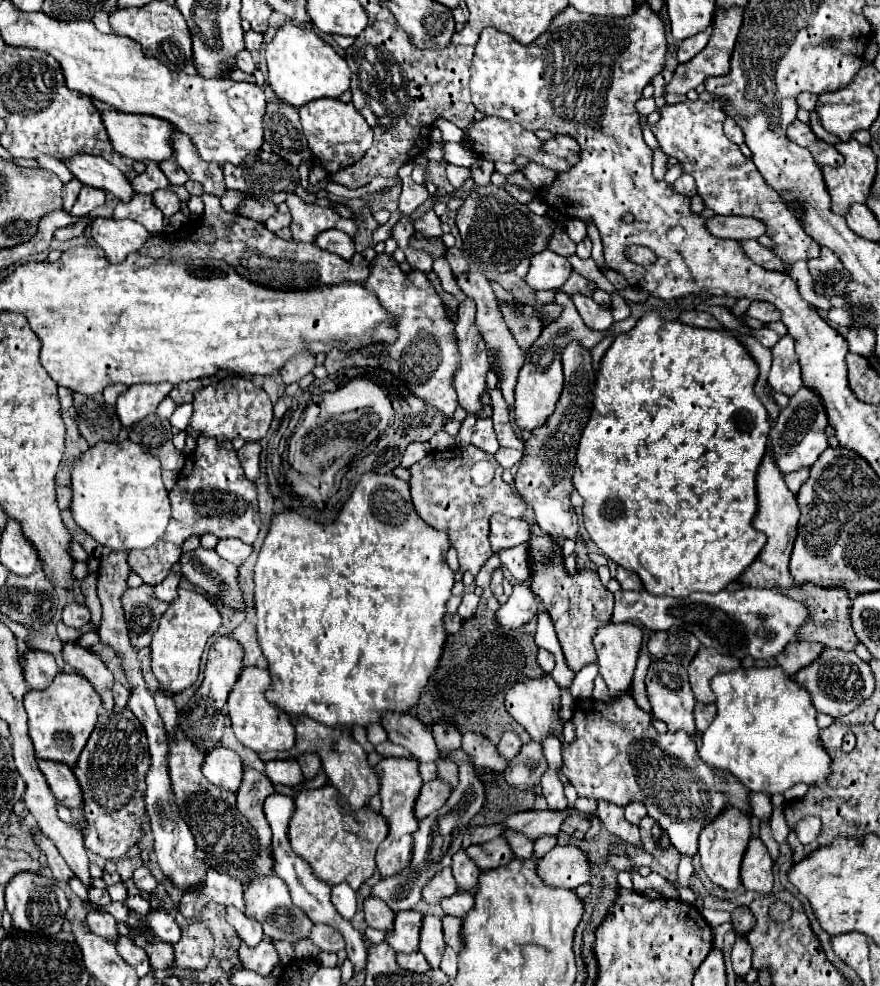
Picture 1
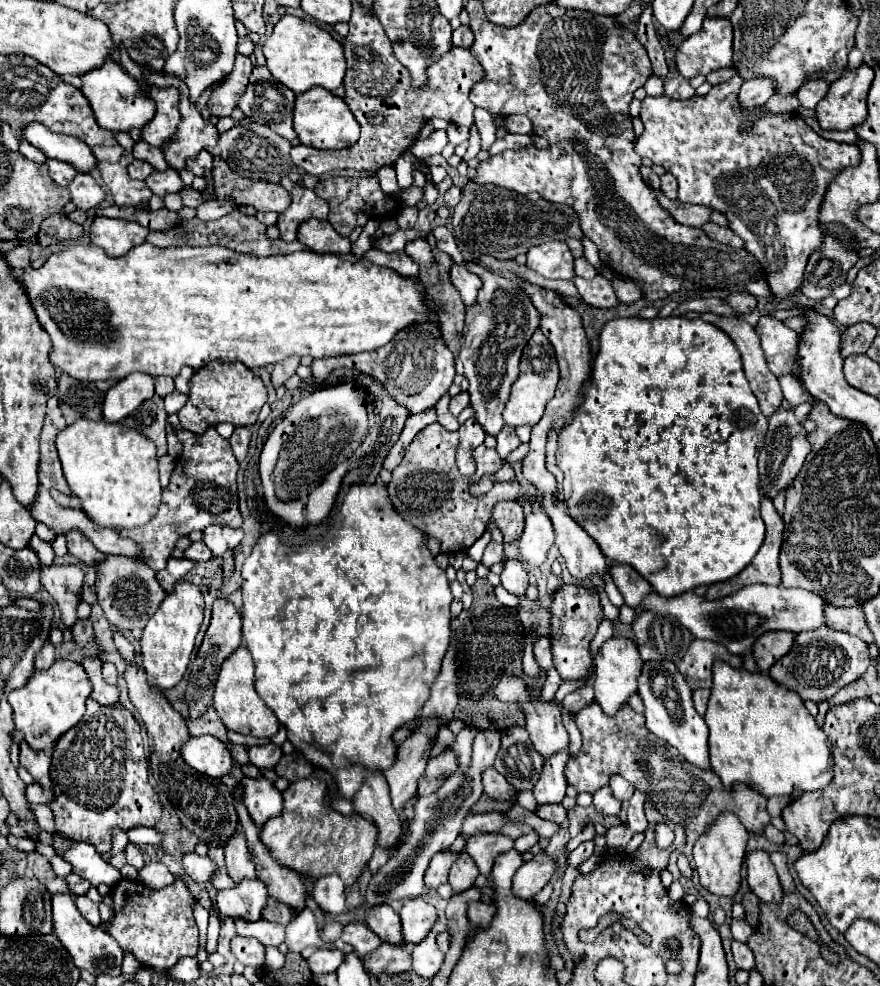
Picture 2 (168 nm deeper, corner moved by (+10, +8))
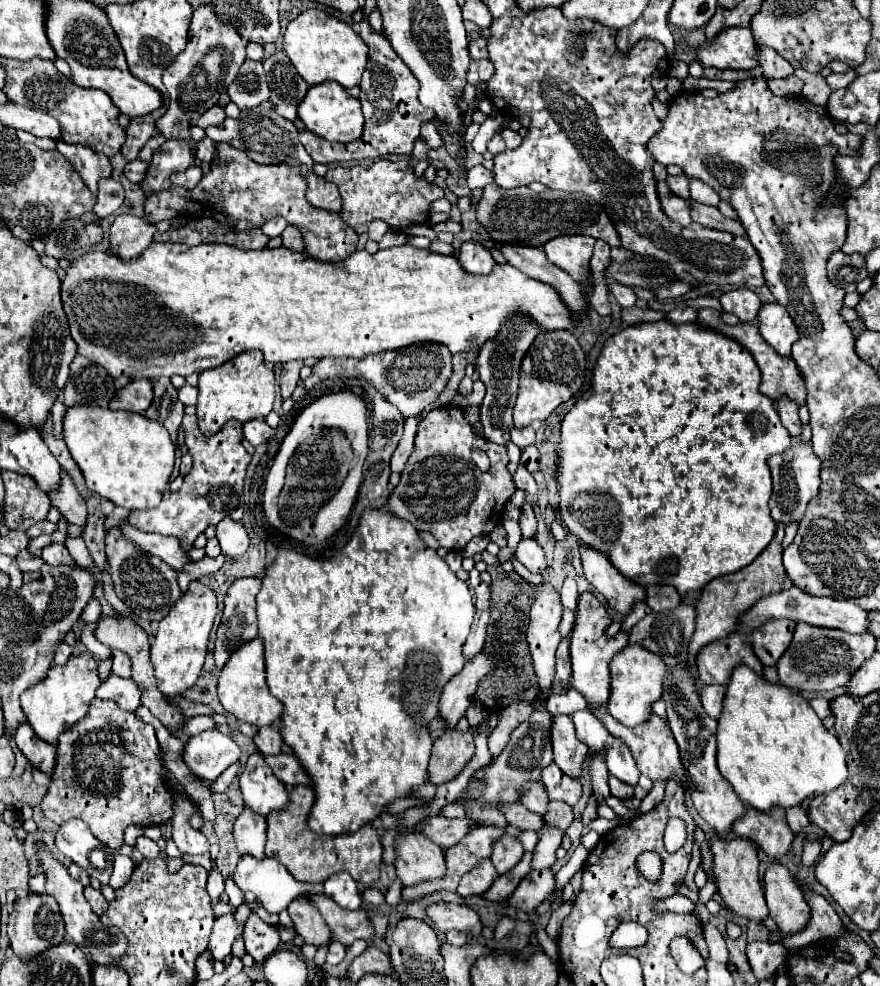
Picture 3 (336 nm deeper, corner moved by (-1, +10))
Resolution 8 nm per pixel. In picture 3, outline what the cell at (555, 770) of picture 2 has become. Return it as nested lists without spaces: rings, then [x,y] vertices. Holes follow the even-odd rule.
[[[555,764],[547,766],[547,770],[541,772],[539,782],[545,786],[549,800],[559,800],[559,802],[567,802],[569,806],[575,806],[575,802],[581,796],[581,782],[577,778],[567,776]]]

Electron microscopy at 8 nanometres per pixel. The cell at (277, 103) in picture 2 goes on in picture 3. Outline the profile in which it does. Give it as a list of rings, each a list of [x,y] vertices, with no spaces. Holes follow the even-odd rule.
[[[283,52],[265,58],[263,66],[271,88],[269,102],[273,104],[273,112],[291,122],[299,120],[297,106],[307,94],[309,84],[297,74],[297,70],[291,66],[289,58]]]

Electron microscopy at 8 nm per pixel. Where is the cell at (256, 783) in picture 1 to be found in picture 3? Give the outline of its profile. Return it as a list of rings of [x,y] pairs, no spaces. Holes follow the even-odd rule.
[[[299,894],[289,906],[287,912],[295,924],[295,930],[299,936],[305,938],[307,944],[323,946],[331,938],[331,932],[327,930],[327,924],[323,922],[319,910],[309,902],[305,894]]]

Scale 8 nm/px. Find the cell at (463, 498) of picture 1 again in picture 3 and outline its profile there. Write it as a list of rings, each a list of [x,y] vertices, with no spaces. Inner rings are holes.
[[[443,406],[437,410],[431,410],[419,424],[419,432],[415,438],[415,450],[409,456],[405,470],[401,472],[401,482],[389,496],[389,512],[411,522],[419,532],[431,532],[439,544],[447,550],[459,552],[465,548],[465,544],[475,536],[489,536],[491,530],[499,524],[501,512],[511,498],[511,494],[517,490],[513,476],[507,470],[509,456],[507,448],[501,444],[487,442],[485,438],[475,438],[469,422],[463,418],[463,410],[453,406]],[[471,446],[479,446],[487,452],[491,460],[489,472],[479,472],[471,466]]]

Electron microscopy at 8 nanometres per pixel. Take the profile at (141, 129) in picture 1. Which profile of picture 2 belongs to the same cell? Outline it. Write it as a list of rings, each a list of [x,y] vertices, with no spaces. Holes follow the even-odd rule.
[[[108,60],[108,64],[104,64],[104,68],[94,68],[92,72],[86,72],[84,76],[80,76],[82,80],[82,92],[88,98],[96,122],[102,128],[108,130],[122,130],[122,132],[130,132],[132,128],[142,128],[144,124],[148,124],[154,118],[156,106],[154,100],[150,96],[140,96],[140,84],[136,84],[136,80],[132,80],[132,76],[128,76],[114,60]]]

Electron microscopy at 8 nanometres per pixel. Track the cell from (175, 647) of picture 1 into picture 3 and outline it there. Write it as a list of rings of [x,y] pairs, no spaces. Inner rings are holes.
[[[193,580],[189,584],[189,590],[179,598],[179,602],[175,602],[169,614],[159,622],[159,630],[151,640],[151,662],[155,666],[157,688],[161,690],[161,694],[179,696],[195,684],[207,654],[207,642],[215,614],[217,614],[215,592],[201,584],[199,580]]]

